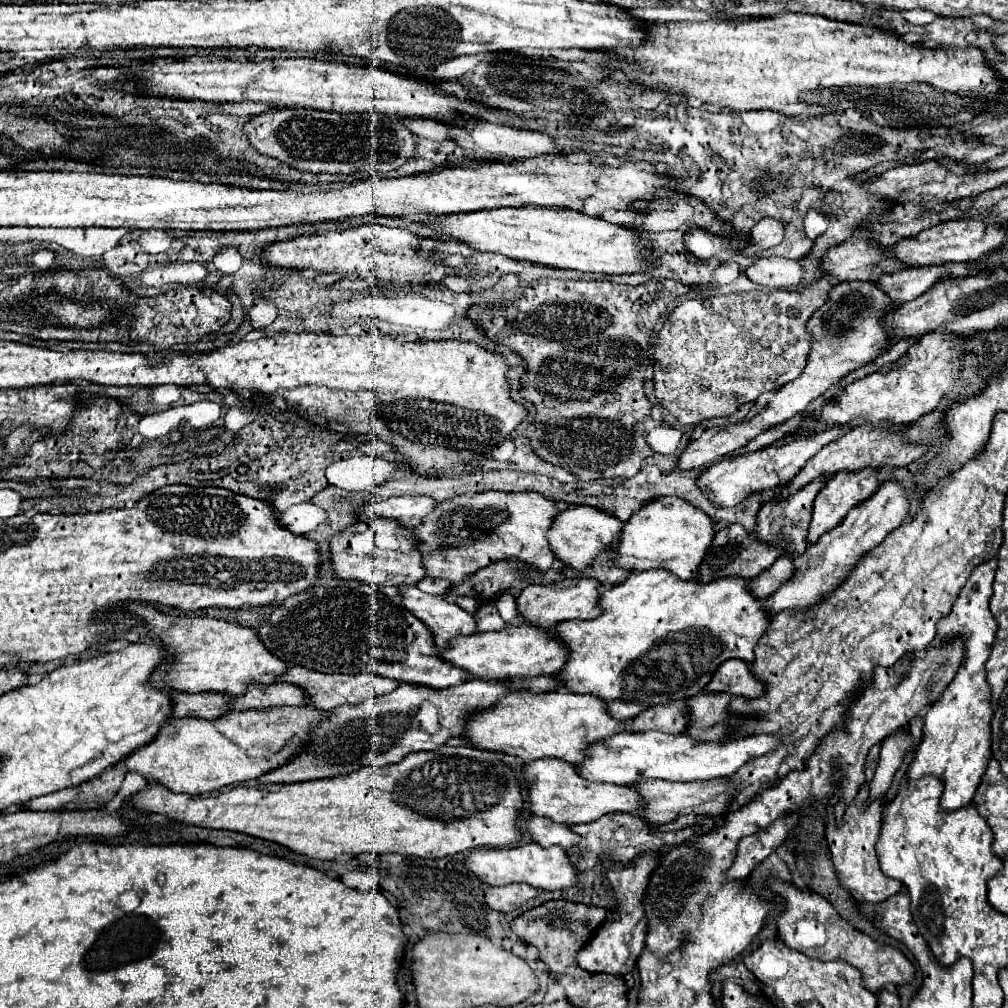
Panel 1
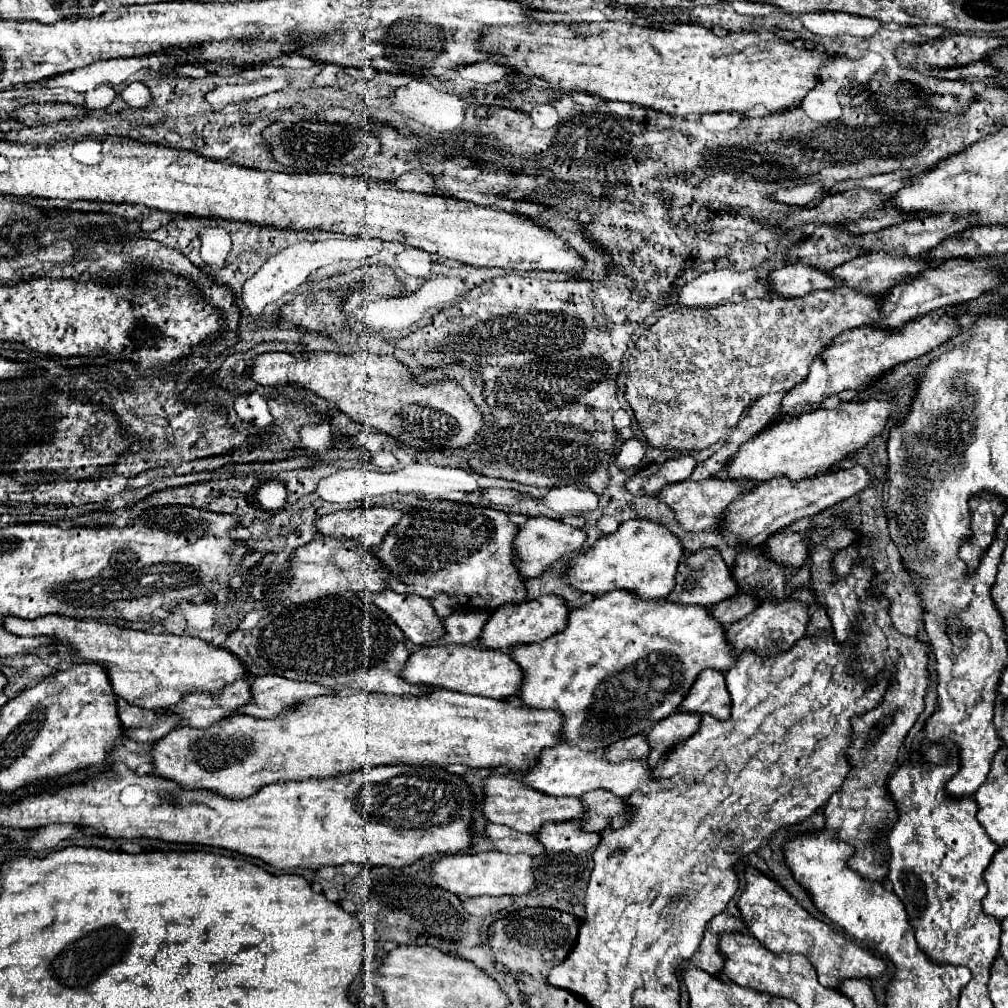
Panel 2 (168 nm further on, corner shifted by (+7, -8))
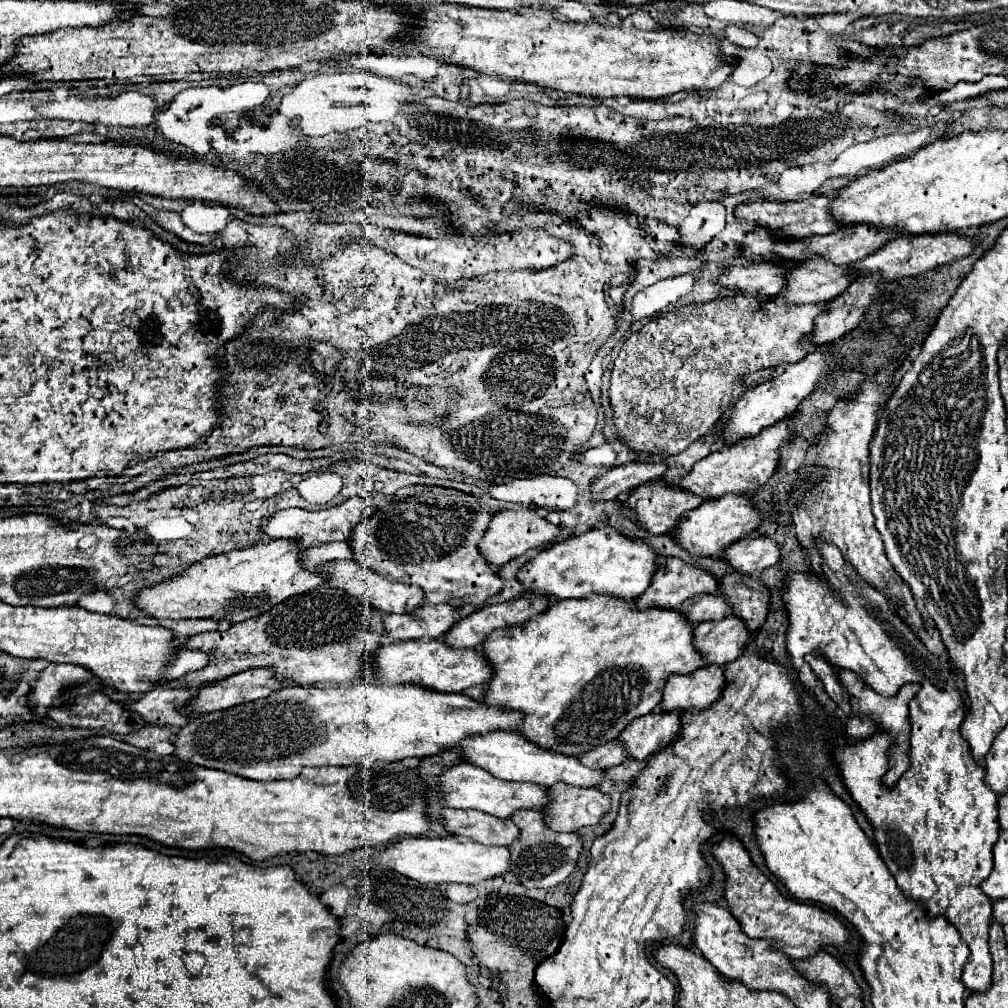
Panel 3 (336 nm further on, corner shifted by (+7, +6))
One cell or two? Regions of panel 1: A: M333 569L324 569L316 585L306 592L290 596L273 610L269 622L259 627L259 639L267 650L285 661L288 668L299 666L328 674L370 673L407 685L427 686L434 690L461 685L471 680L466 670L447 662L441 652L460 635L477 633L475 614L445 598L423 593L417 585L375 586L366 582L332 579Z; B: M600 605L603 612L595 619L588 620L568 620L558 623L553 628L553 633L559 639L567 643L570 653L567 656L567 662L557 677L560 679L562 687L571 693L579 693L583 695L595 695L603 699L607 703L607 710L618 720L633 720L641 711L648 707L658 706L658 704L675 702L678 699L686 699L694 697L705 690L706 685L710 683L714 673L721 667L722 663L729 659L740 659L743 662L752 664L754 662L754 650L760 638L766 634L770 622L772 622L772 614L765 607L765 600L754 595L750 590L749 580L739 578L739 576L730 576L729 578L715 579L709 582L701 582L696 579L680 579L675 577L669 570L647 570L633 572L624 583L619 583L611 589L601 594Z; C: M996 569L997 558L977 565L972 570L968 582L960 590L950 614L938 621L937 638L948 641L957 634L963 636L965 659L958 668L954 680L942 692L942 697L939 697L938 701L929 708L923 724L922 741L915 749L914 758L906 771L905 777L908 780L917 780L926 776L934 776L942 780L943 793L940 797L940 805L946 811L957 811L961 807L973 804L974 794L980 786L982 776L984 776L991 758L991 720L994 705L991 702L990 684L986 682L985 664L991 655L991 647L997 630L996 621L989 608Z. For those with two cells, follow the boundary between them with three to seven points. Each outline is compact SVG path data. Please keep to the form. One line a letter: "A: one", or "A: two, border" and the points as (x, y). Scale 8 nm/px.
A: two, border (397, 587), (402, 605), (425, 625), (433, 635), (434, 645), (440, 652)
B: one
C: one

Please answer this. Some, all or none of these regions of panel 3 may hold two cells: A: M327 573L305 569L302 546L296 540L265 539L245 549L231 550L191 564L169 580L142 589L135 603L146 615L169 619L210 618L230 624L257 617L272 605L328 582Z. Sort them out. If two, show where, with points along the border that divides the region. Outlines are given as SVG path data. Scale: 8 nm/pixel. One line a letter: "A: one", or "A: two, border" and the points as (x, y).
A: one

